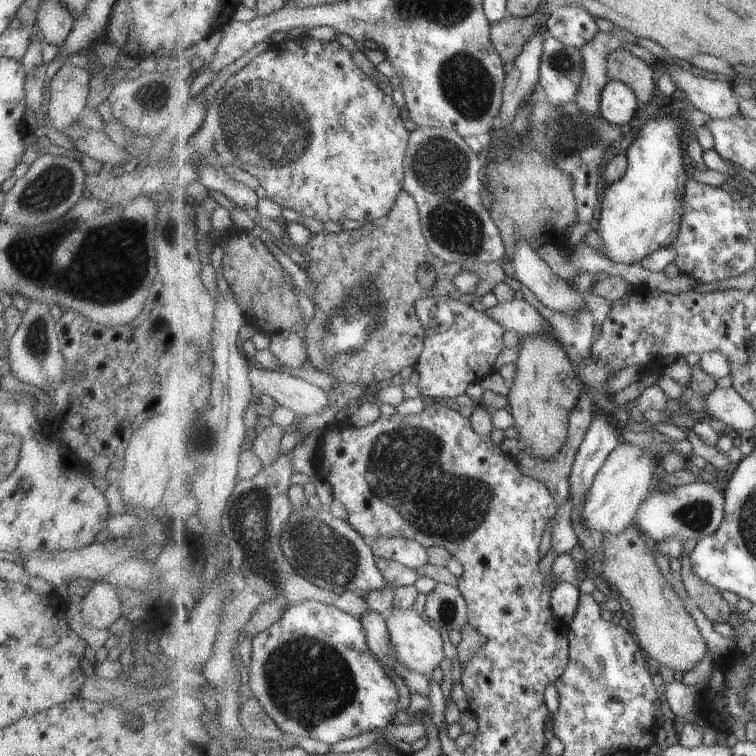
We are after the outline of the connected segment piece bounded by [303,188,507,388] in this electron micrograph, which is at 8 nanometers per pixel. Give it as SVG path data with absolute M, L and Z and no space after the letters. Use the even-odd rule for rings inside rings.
M406 188L388 216L375 222L368 221L357 230L342 230L339 234L324 230L321 234L312 234L303 256L308 275L317 287L315 297L311 299L315 304L315 317L308 322L309 326L303 333L309 357L307 366L336 377L340 383L361 384L366 388L372 382L379 384L384 380L392 381L404 368L416 368L419 365L427 346L427 330L418 316L420 300L428 296L449 297L472 305L486 294L494 293L507 276L500 264L475 261L446 263L434 256L423 232L418 200ZM423 263L430 263L438 273L438 283L433 289L421 288L416 280L418 266ZM463 271L473 271L482 278L475 294L466 295L457 290L454 280Z

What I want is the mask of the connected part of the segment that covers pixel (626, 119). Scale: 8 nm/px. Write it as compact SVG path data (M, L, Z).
M611 79L601 99L601 114L614 125L637 124L640 114L638 94L626 82Z

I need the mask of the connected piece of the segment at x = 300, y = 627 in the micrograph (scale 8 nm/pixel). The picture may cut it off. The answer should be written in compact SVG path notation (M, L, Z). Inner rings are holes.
M319 601L289 606L270 628L253 639L250 687L255 697L285 735L319 739L328 745L367 732L386 729L400 710L396 682L369 648L360 618Z

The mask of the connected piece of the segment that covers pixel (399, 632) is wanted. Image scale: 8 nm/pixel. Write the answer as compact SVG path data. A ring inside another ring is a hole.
M397 608L387 622L394 650L397 651L399 660L407 668L428 676L434 672L437 666L439 667L439 664L442 664L444 658L447 658L446 633L436 624L432 625L430 622L426 622L414 608Z

